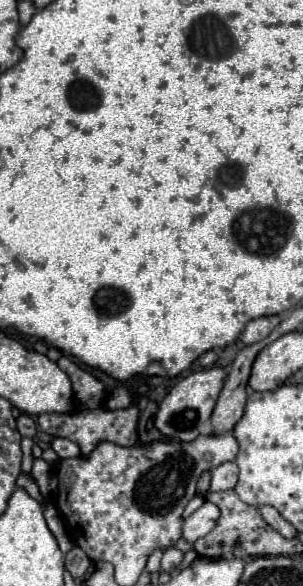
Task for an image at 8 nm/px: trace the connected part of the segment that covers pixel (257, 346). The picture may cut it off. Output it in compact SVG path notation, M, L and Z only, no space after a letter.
M269 339L243 347L237 353L231 367L227 367L225 385L223 385L223 391L221 391L219 399L217 399L213 415L211 415L213 435L233 431L237 421L243 417L245 399L247 399L247 379L249 379L251 363L267 343L269 343Z

